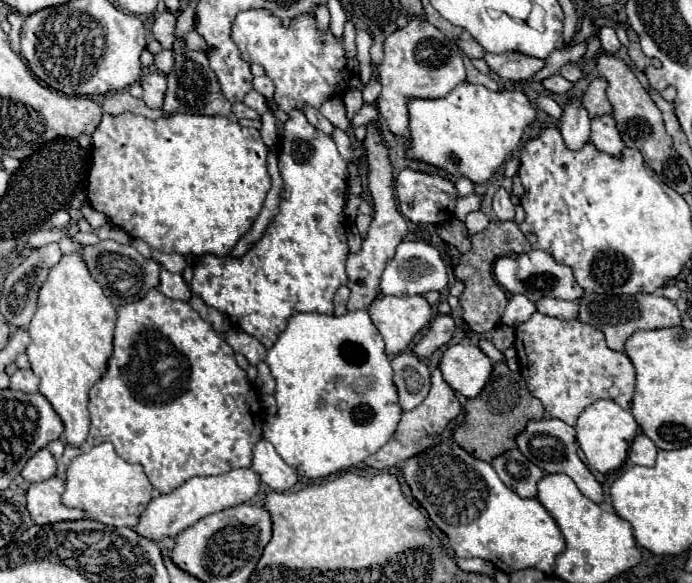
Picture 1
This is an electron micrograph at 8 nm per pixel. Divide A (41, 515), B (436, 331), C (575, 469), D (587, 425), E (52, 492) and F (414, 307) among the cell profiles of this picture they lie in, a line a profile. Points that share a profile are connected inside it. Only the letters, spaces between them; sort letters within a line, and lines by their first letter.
A E
B
C
D
F

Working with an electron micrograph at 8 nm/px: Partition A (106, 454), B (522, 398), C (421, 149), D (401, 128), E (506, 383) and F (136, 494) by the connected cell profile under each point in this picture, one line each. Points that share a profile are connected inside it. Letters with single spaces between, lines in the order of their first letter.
A F
B E
C
D

